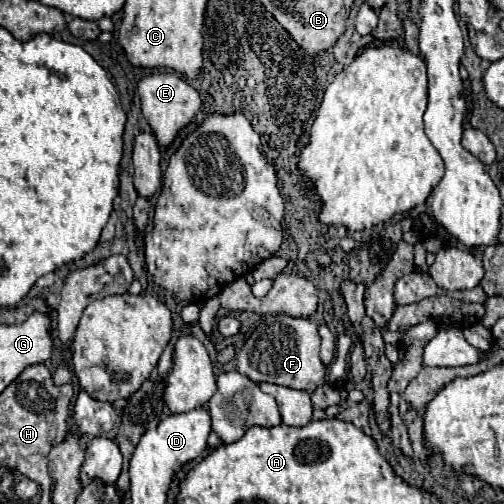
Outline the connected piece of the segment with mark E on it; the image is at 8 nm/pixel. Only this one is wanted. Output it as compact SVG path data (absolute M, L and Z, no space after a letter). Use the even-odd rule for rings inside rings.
M152 72L152 74L144 76L138 82L138 96L140 96L142 114L148 120L150 128L158 140L160 150L166 150L176 140L178 132L196 118L196 114L202 106L198 92L186 80L182 80L176 72Z

